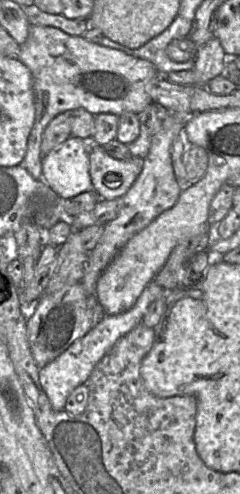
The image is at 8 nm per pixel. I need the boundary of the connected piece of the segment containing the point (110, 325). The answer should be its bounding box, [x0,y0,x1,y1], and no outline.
[39,281,166,411]

